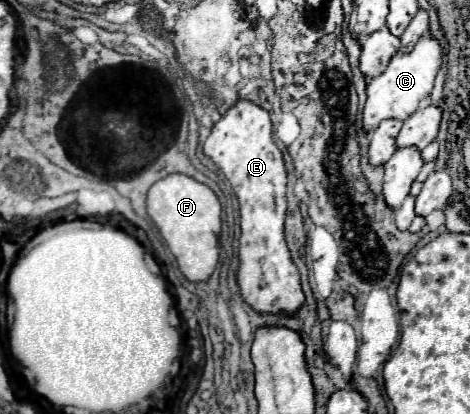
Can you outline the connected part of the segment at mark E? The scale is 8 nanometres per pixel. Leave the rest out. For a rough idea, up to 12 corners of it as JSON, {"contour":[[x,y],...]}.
{"contour":[[237,100],[203,154],[239,200],[237,282],[257,312],[305,296],[283,234],[269,112]]}

